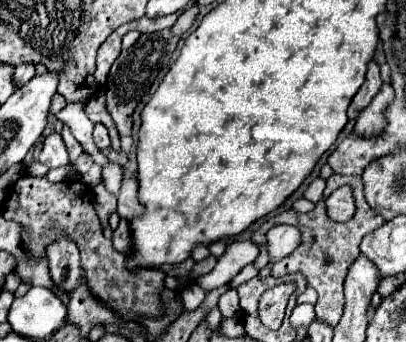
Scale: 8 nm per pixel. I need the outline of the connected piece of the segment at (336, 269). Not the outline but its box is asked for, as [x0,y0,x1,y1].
[252,174,384,326]

